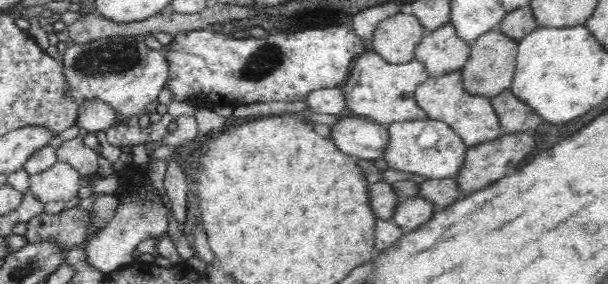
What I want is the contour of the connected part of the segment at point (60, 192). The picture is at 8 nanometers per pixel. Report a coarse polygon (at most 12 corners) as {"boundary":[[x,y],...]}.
{"boundary":[[56,161],[30,176],[28,192],[42,202],[77,196],[80,175]]}

